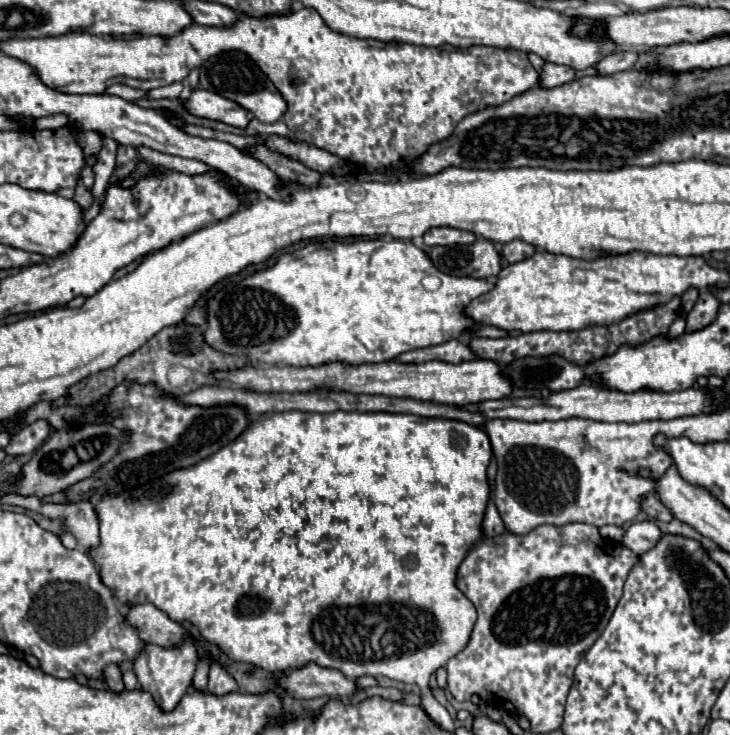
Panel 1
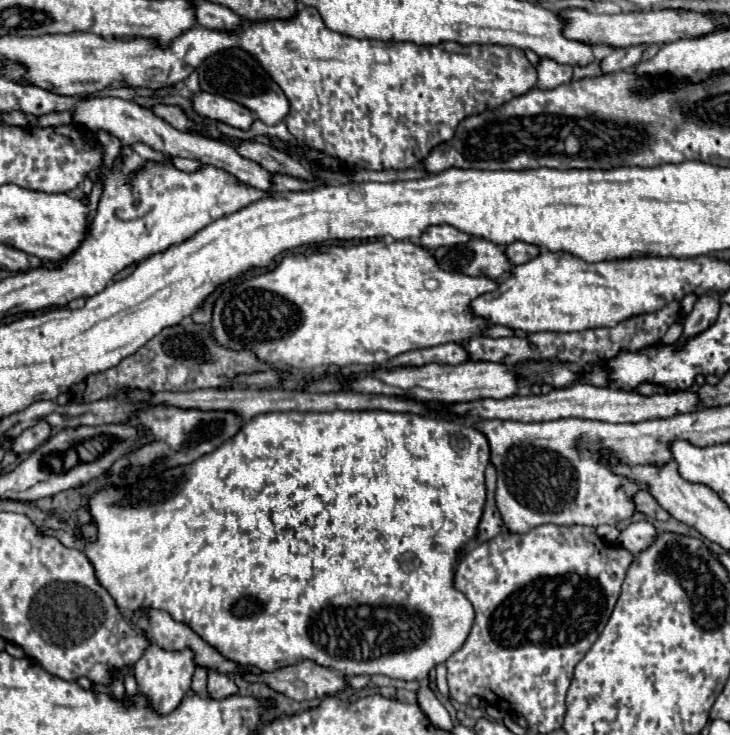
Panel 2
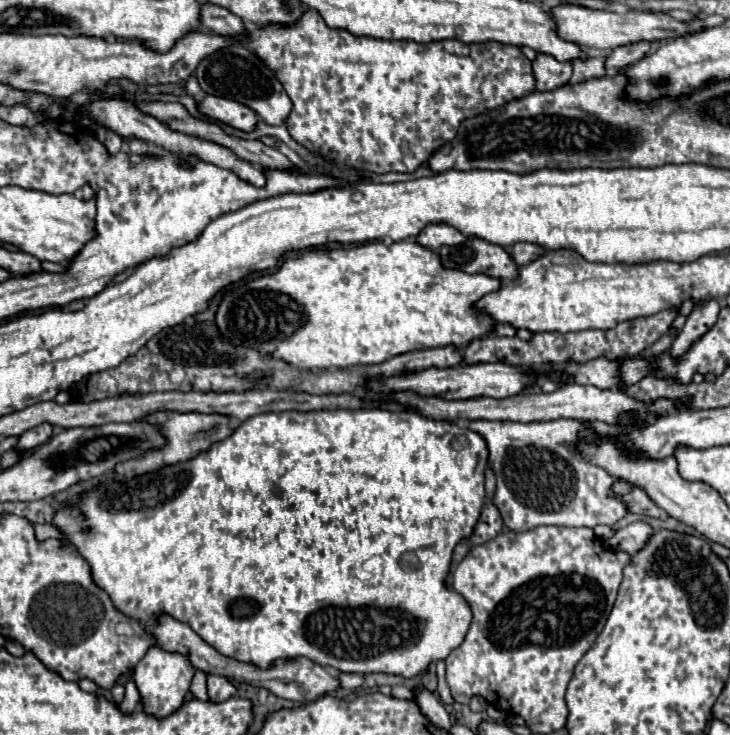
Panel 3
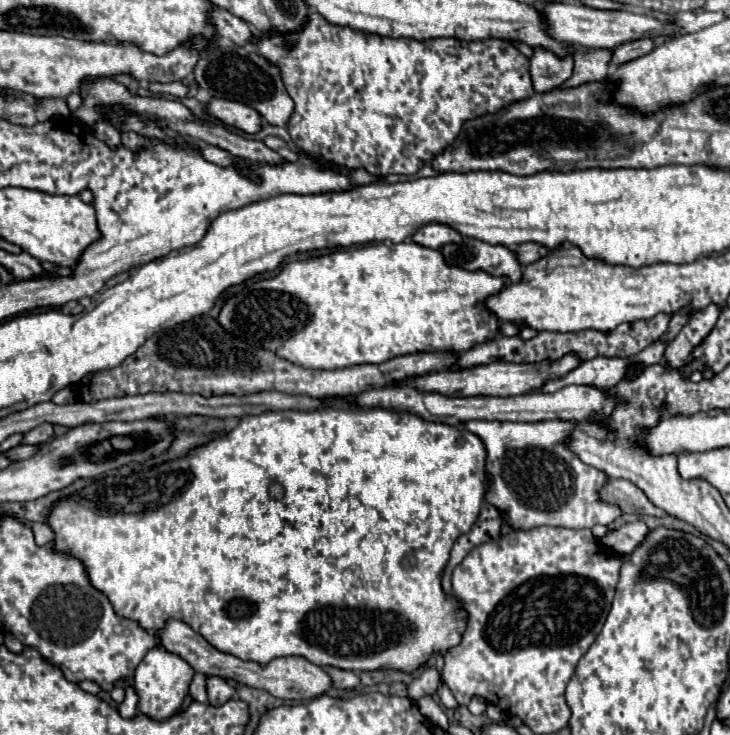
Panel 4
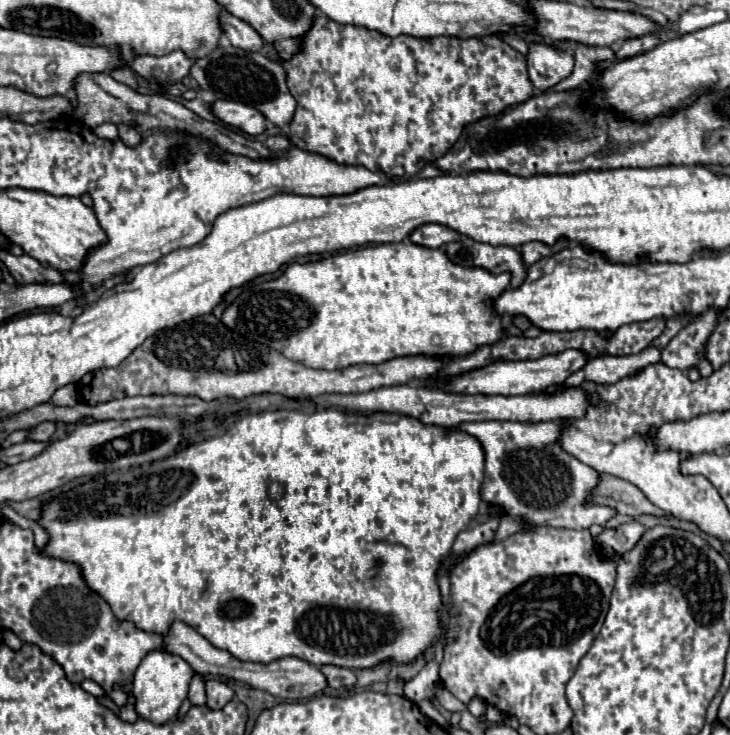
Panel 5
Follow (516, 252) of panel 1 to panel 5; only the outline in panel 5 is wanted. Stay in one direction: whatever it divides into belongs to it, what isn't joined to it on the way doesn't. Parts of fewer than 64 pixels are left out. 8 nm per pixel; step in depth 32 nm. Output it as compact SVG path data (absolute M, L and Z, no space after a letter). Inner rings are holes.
M560 240L560 242L558 242L558 244L554 244L554 246L546 246L546 244L540 244L540 242L528 242L528 244L524 244L524 246L520 248L520 254L522 254L524 264L526 264L526 266L530 266L530 264L538 262L540 258L552 256L554 252L562 250L564 246L566 246L566 242L564 242L564 240Z

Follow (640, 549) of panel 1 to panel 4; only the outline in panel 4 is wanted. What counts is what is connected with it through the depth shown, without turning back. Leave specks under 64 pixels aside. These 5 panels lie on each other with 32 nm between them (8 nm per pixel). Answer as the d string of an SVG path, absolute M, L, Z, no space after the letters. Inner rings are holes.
M632 522L608 532L604 538L600 538L600 542L608 552L632 554L644 542L644 536L648 536L648 532L650 528L644 522Z

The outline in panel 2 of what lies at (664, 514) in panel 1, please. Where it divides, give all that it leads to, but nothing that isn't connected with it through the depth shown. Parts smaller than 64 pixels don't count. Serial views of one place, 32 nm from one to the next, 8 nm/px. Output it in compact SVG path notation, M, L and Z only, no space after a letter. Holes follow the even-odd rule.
M638 492L634 502L636 502L638 512L644 512L646 516L650 516L654 520L670 520L670 514L654 500L654 496L650 492Z

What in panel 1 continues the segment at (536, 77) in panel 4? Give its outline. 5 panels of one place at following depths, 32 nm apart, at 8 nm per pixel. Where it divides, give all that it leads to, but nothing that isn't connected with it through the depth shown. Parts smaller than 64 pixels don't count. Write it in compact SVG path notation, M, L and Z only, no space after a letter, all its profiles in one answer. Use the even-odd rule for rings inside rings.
M546 62L544 72L540 76L540 86L542 88L554 88L554 86L562 86L562 84L574 80L574 78L576 78L576 72L572 68Z

